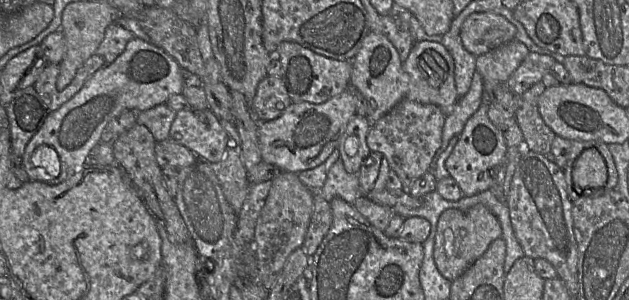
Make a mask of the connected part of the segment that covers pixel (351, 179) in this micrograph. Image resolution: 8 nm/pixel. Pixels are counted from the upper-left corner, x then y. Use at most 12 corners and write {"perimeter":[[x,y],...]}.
{"perimeter":[[341,159],[330,168],[319,191],[330,202],[353,205],[360,193],[359,172],[350,174]]}

